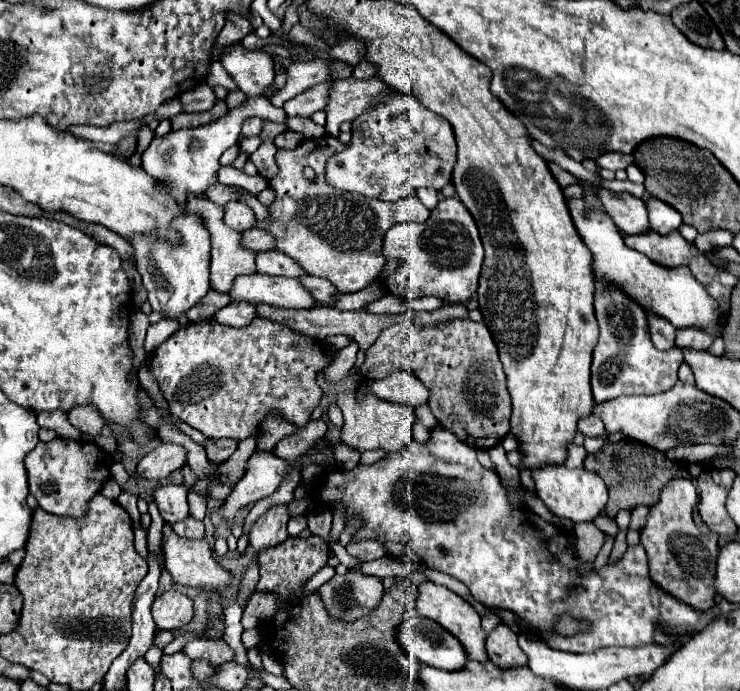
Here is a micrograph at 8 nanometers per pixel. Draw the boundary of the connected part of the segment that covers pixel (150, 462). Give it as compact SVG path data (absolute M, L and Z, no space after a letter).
M168 442L150 452L148 456L144 456L136 466L136 474L146 480L164 480L184 464L186 464L184 446Z

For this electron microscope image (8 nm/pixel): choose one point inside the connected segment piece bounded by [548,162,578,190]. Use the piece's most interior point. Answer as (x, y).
(565, 179)

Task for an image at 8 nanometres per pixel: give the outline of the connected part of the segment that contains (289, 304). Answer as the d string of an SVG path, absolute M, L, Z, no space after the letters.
M268 274L236 276L230 300L248 304L272 304L280 308L312 308L316 304L316 300L298 280Z

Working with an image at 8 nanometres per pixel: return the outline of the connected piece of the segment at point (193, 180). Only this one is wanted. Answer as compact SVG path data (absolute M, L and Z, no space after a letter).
M248 98L248 102L236 110L228 110L226 116L216 122L202 124L198 128L188 130L172 130L166 136L154 136L150 146L142 152L142 168L164 188L182 208L188 202L188 196L206 198L206 190L218 182L218 170L222 168L220 156L224 150L234 146L240 138L242 120L248 116L268 118L276 124L286 124L288 116L282 108L270 104L268 98Z

